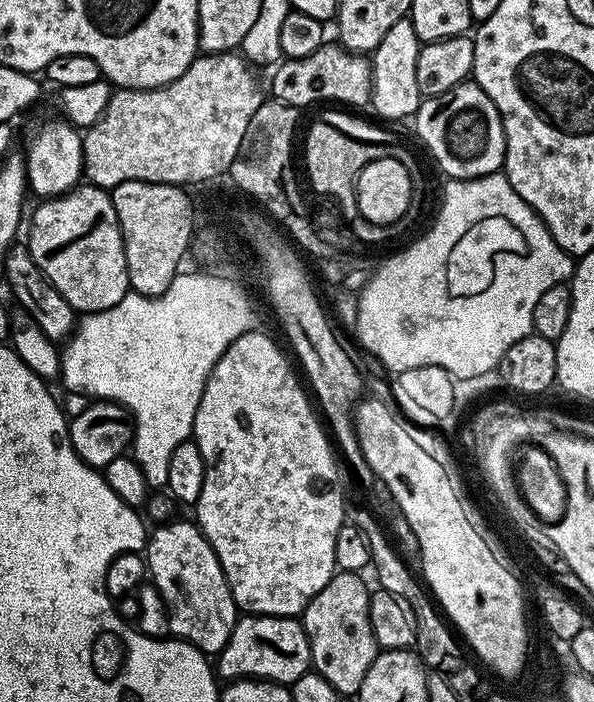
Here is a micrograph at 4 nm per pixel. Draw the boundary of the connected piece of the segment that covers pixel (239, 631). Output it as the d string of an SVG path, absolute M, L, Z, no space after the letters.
M244 614L237 619L224 649L218 653L218 672L225 681L255 678L273 680L275 684L290 686L312 663L310 642L303 623L291 616L254 616Z

